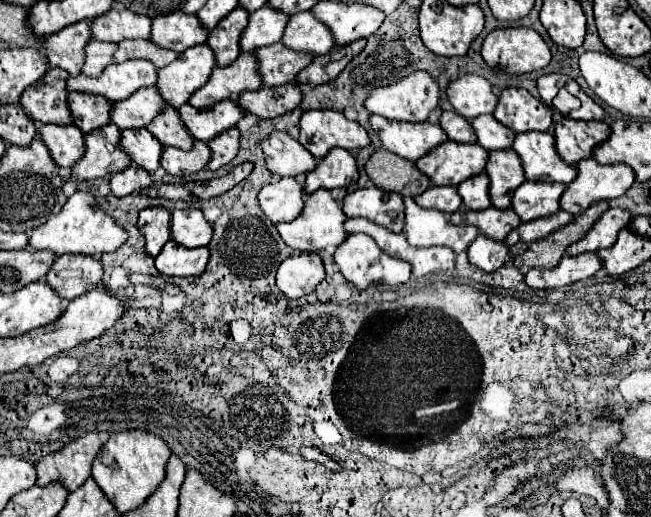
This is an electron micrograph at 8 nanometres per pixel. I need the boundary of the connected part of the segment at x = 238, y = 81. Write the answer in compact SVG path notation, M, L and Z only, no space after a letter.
M253 53L239 55L229 67L215 67L209 81L197 89L189 105L197 109L213 107L223 99L235 99L243 91L257 91L257 63L253 63Z

